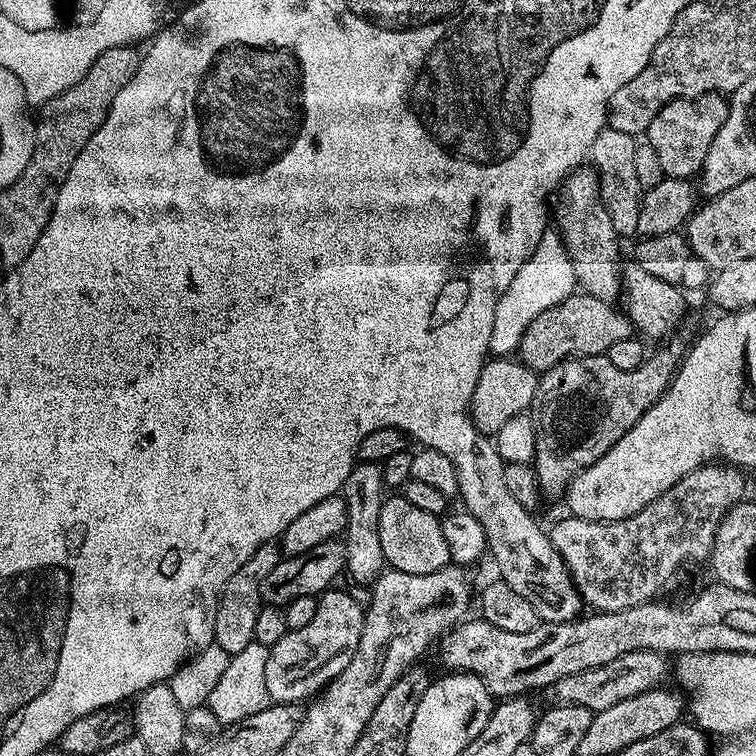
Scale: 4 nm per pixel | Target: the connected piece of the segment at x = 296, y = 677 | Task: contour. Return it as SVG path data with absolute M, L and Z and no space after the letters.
M329 590L321 592L314 610L314 619L302 630L289 630L284 637L268 649L266 658L266 690L274 704L300 704L308 702L324 691L328 684L350 662L358 642L362 642L365 605L348 592Z

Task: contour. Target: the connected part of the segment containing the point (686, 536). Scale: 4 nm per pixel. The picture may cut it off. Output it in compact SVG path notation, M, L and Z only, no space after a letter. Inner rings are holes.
M713 462L696 468L682 478L657 500L650 502L638 514L624 520L583 520L581 516L565 515L565 520L550 528L552 545L564 560L568 575L576 584L581 601L596 612L630 610L634 606L653 603L656 596L687 564L707 561L712 555L714 538L726 514L734 506L745 503L748 496L748 480L743 471L724 462Z

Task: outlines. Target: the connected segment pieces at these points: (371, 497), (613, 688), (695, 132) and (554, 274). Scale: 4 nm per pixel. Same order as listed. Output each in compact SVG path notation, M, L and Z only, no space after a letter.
M379 463L353 464L342 489L344 507L348 510L348 526L342 537L346 550L347 575L352 575L358 583L371 585L381 572L385 571L386 561L382 554L382 542L378 539L378 514L382 510L382 502L386 499L386 489Z
M638 650L630 654L622 654L622 658L614 658L614 662L606 662L606 666L594 666L594 670L582 670L578 674L566 674L566 678L558 678L558 682L548 685L546 695L553 705L573 704L586 706L592 713L607 710L618 702L626 702L626 698L634 698L634 694L642 694L646 690L663 685L670 676L670 660L662 652Z
M707 92L705 96L693 96L691 100L670 102L654 114L654 122L650 122L646 133L646 142L654 146L654 154L658 154L658 163L665 177L687 180L699 173L706 162L706 154L710 154L710 142L718 138L718 130L722 130L727 113L728 100L721 93Z
M549 230L542 234L534 254L526 258L522 270L514 274L514 282L506 286L506 294L498 298L498 310L494 310L494 331L490 334L489 353L496 358L508 358L519 349L527 328L540 314L558 306L563 300L577 291L574 262L564 245L559 231Z

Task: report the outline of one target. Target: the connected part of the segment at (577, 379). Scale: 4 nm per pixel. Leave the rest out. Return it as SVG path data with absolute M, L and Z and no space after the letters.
M677 330L659 346L653 347L656 349L653 352L651 349L634 370L618 370L618 366L614 366L607 355L581 355L561 361L539 377L534 405L534 467L541 493L545 497L563 497L568 491L569 482L582 470L598 462L598 458L602 458L602 454L606 454L606 450L610 450L610 446L614 446L614 442L629 432L634 422L638 422L638 418L642 418L642 414L646 414L646 410L650 410L650 406L662 398L672 377L676 375L677 367L687 356L689 347L690 336L688 340L684 330Z

